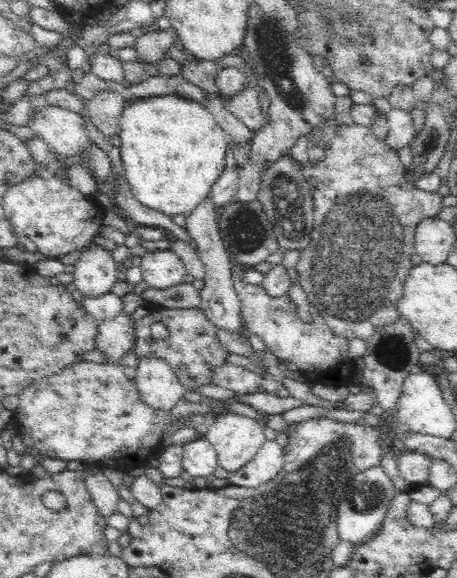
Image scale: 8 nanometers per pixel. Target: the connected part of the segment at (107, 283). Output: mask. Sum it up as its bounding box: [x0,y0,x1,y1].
[74,244,121,296]

